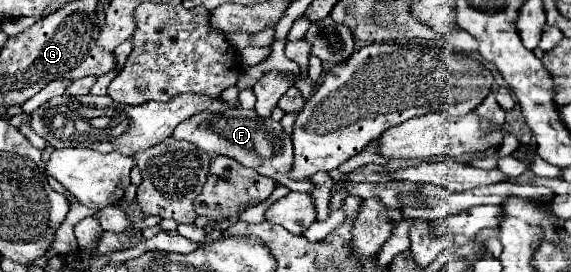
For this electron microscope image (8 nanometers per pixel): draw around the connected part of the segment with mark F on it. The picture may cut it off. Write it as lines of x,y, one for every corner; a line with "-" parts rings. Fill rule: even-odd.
233,108
227,112
221,112
213,116
213,112
201,112
193,116
193,120
185,120
179,124
177,132
173,132
177,140
187,140
191,144
197,144
197,148
209,152
211,156
229,156
237,160
239,164
257,170
261,176
267,176
275,180
277,184
287,186
289,190
297,192
313,192
315,184
311,180
293,180
289,178
289,170
293,166
293,144
291,136
283,130
281,122
275,122
271,118
257,116
255,110
245,108

